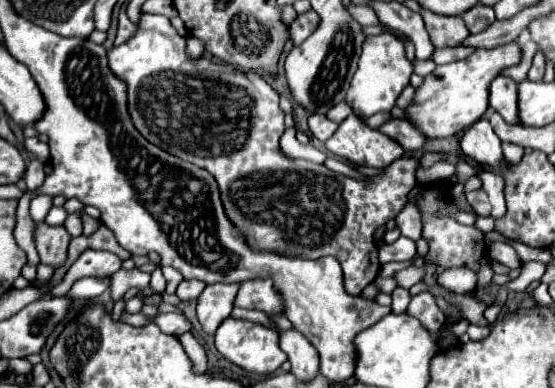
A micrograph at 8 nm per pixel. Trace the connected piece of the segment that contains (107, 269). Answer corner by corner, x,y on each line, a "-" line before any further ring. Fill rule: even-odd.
83,251
79,255
79,259
69,267
69,271
65,273
61,285
53,287
53,293
55,295
65,295
67,289
71,289
71,285
81,279
81,277
87,277
87,275
93,275
93,277
111,277
115,271
121,269
121,259
113,253
107,253
107,251

